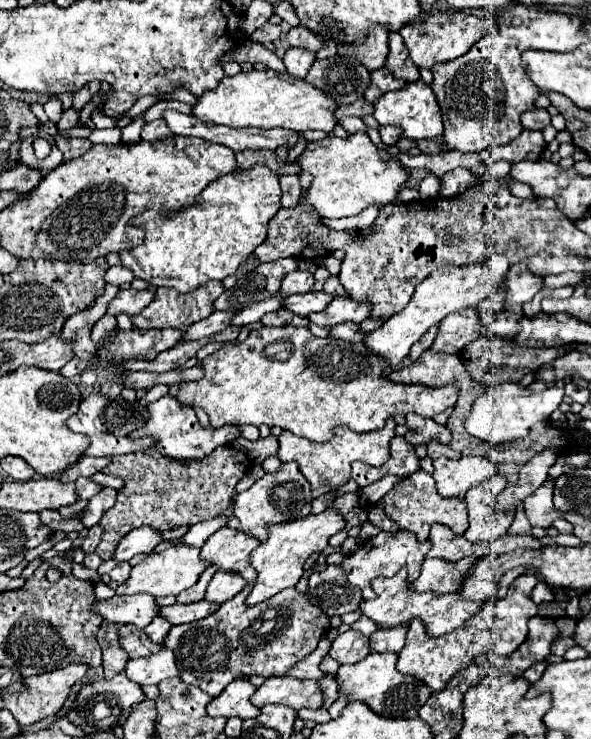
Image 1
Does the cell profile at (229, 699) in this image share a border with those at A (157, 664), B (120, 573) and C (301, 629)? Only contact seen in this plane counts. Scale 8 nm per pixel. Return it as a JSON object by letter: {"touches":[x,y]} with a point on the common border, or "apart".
{"A":"apart","B":"apart","C":{"touches":[227,685]}}

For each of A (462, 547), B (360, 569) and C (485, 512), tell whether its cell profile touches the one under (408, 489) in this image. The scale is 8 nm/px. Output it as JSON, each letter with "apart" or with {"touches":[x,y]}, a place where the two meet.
{"A":{"touches":[445,526]},"B":{"touches":[415,534]},"C":{"touches":[466,515]}}

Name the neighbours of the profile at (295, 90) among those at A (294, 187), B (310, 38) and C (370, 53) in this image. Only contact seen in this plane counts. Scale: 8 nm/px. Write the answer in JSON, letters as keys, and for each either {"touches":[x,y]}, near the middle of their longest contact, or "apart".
{"A":"apart","B":"apart","C":"apart"}

